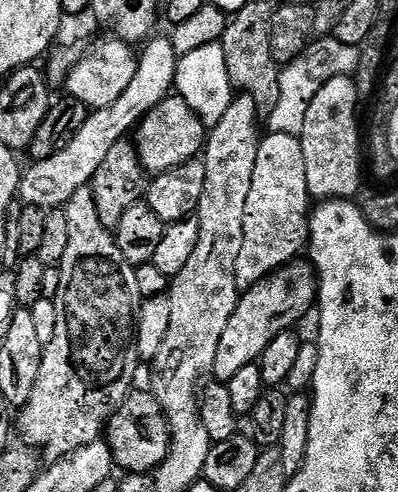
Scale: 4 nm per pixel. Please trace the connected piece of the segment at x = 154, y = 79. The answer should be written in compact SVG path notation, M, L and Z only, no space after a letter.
M153 37L144 46L145 52L140 52L137 63L137 75L131 77L131 85L123 89L123 97L115 101L112 107L103 107L94 110L86 118L85 123L75 133L75 137L55 157L36 160L33 168L26 170L21 176L21 189L19 199L26 207L39 207L48 213L54 209L64 208L65 204L79 193L79 189L92 184L99 165L103 165L103 157L111 153L116 143L122 142L125 135L134 130L144 119L145 114L155 105L159 105L164 99L170 98L174 90L173 82L177 72L177 60L179 58L176 49L173 47L172 38L157 39Z

